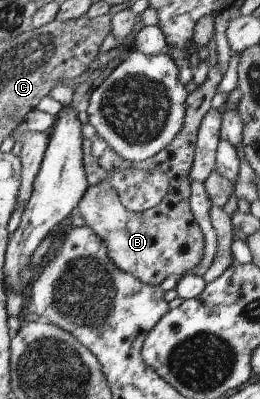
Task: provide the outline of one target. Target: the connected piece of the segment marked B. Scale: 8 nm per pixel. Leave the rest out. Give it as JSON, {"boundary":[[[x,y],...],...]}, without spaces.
{"boundary":[[[215,65],[209,70],[206,80],[194,90],[190,96],[187,97],[187,116],[186,122],[183,125],[181,132],[167,146],[166,149],[160,150],[155,157],[147,158],[146,161],[133,163],[122,158],[102,137],[96,136],[89,142],[89,146],[92,150],[92,155],[96,158],[96,162],[100,165],[102,170],[106,172],[128,170],[129,167],[135,167],[140,170],[158,169],[164,172],[168,176],[169,189],[166,196],[151,209],[144,212],[133,212],[128,210],[121,202],[119,194],[116,192],[116,188],[110,184],[98,184],[91,185],[87,190],[86,196],[80,201],[76,211],[86,220],[86,224],[92,230],[99,235],[103,240],[104,246],[107,247],[112,262],[116,264],[116,268],[122,270],[122,272],[130,272],[140,278],[140,282],[146,282],[148,284],[160,285],[162,280],[166,276],[182,275],[185,272],[191,272],[196,266],[200,266],[202,258],[204,258],[205,238],[192,214],[190,206],[191,188],[188,178],[188,172],[192,168],[194,160],[194,151],[196,148],[197,134],[199,124],[210,108],[210,101],[217,93],[218,84],[222,80],[223,73],[218,70],[218,65]]]}

